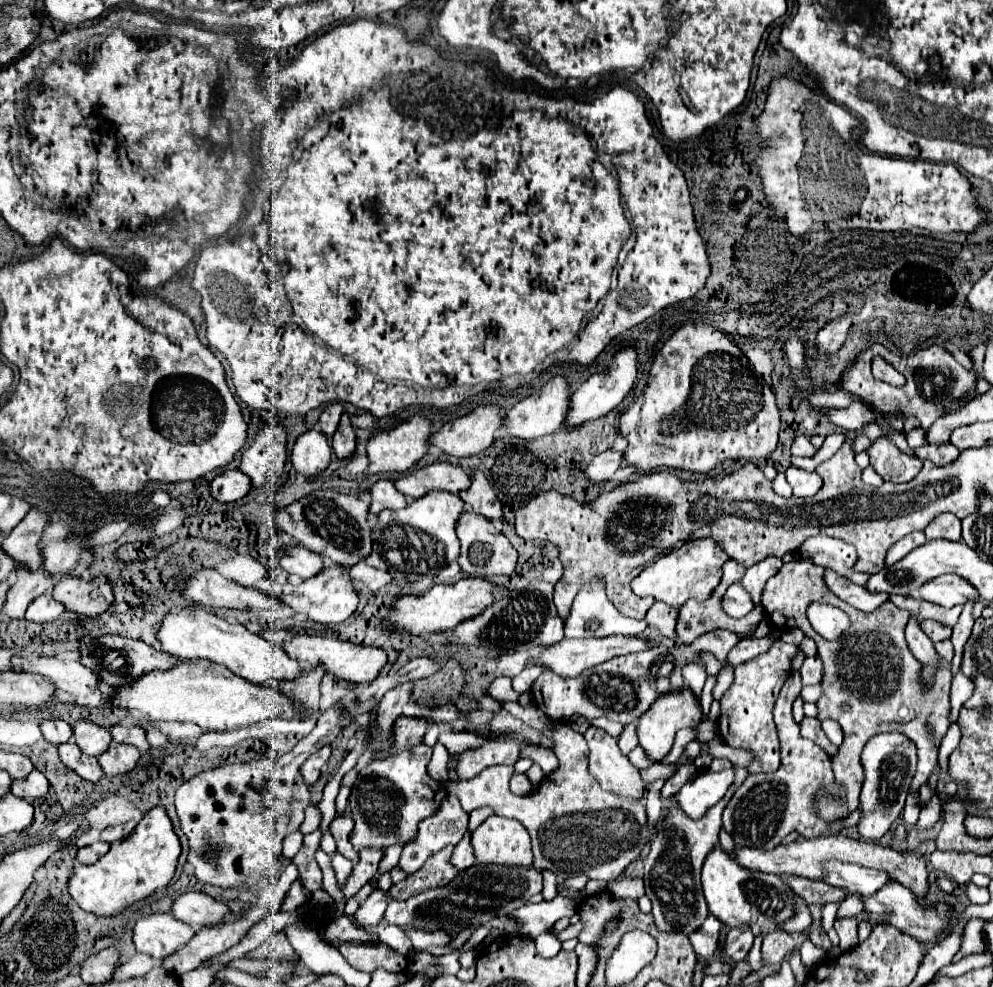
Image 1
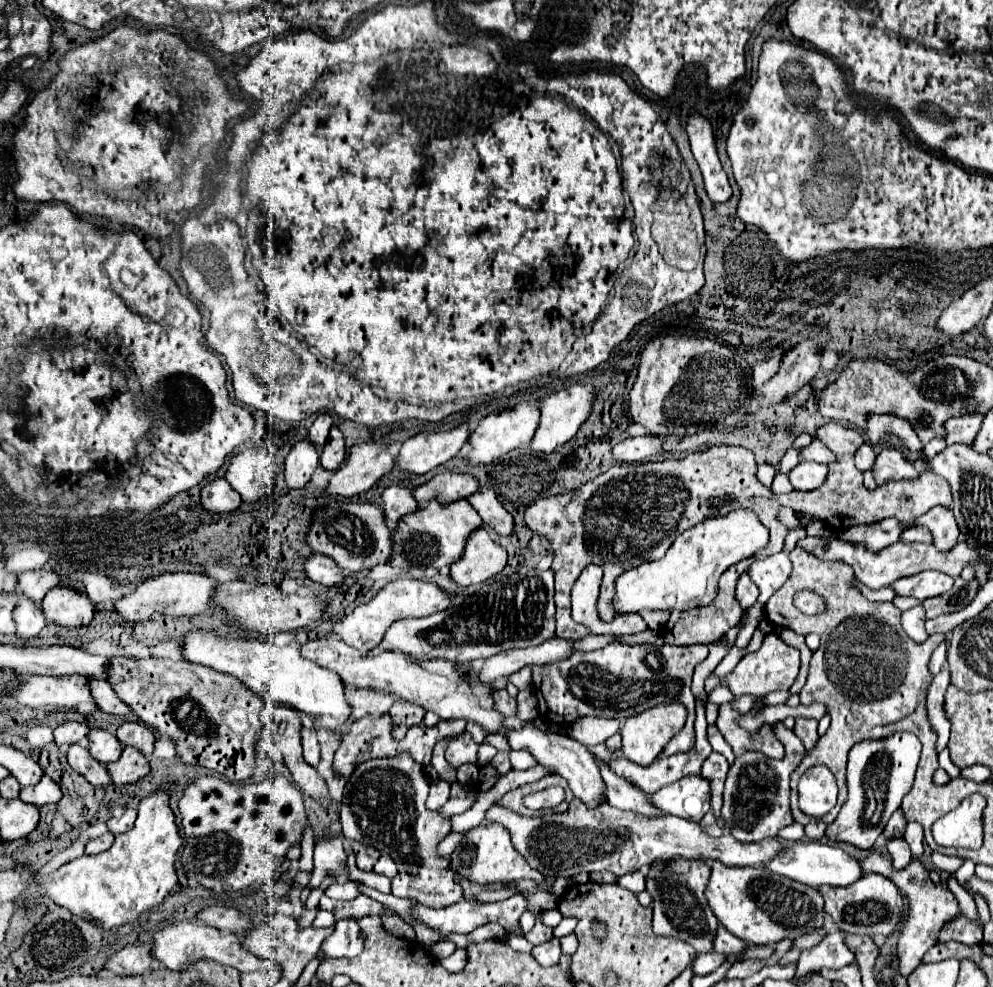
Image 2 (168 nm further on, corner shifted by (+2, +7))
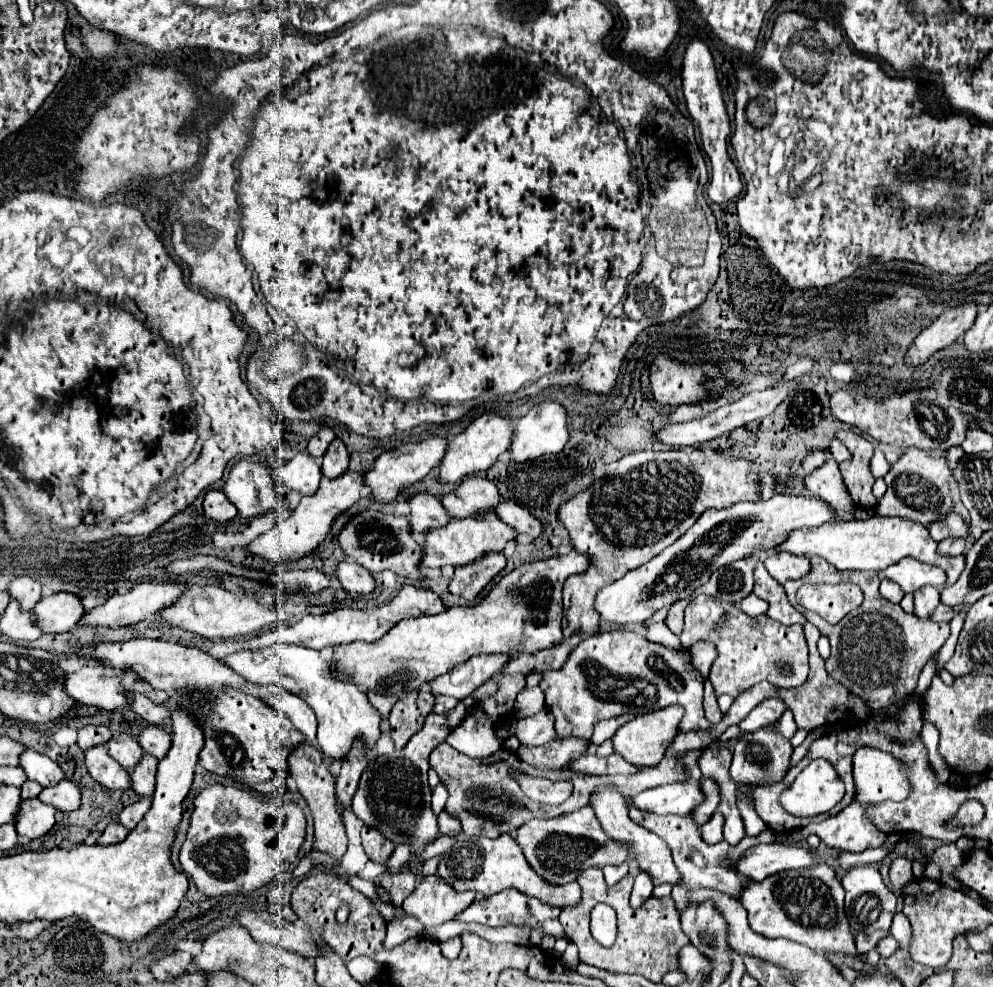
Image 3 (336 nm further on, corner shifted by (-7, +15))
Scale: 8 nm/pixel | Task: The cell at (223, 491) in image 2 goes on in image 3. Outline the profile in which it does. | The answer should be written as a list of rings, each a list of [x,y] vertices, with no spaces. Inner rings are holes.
[[[209,490],[203,500],[203,514],[215,522],[227,522],[237,516],[237,508],[225,498],[221,490]]]

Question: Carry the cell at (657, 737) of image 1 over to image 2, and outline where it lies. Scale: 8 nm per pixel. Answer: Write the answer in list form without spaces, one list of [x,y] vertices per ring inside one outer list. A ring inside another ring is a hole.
[[[660,704],[656,708],[650,708],[648,712],[640,712],[632,718],[626,720],[624,728],[620,730],[622,734],[622,752],[628,760],[640,764],[640,766],[648,766],[652,764],[658,754],[662,752],[662,748],[668,744],[668,740],[678,732],[682,730],[684,722],[686,722],[686,708],[682,704]]]

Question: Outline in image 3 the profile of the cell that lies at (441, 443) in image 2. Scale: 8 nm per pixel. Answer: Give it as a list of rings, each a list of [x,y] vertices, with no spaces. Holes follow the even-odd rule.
[[[427,438],[425,442],[419,442],[419,444],[405,444],[405,446],[397,448],[397,450],[383,452],[375,460],[373,468],[363,474],[365,486],[371,490],[371,496],[377,502],[387,504],[387,502],[395,500],[399,496],[399,492],[403,492],[405,488],[409,488],[417,480],[425,478],[429,474],[429,470],[433,470],[441,462],[441,458],[445,456],[445,448],[447,448],[445,438]]]

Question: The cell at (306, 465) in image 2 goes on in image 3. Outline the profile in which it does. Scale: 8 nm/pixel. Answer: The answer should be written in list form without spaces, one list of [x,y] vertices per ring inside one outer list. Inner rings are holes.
[[[299,452],[281,468],[281,472],[275,474],[277,486],[295,490],[301,496],[313,496],[313,492],[319,488],[319,480],[321,480],[321,466],[307,452]]]

